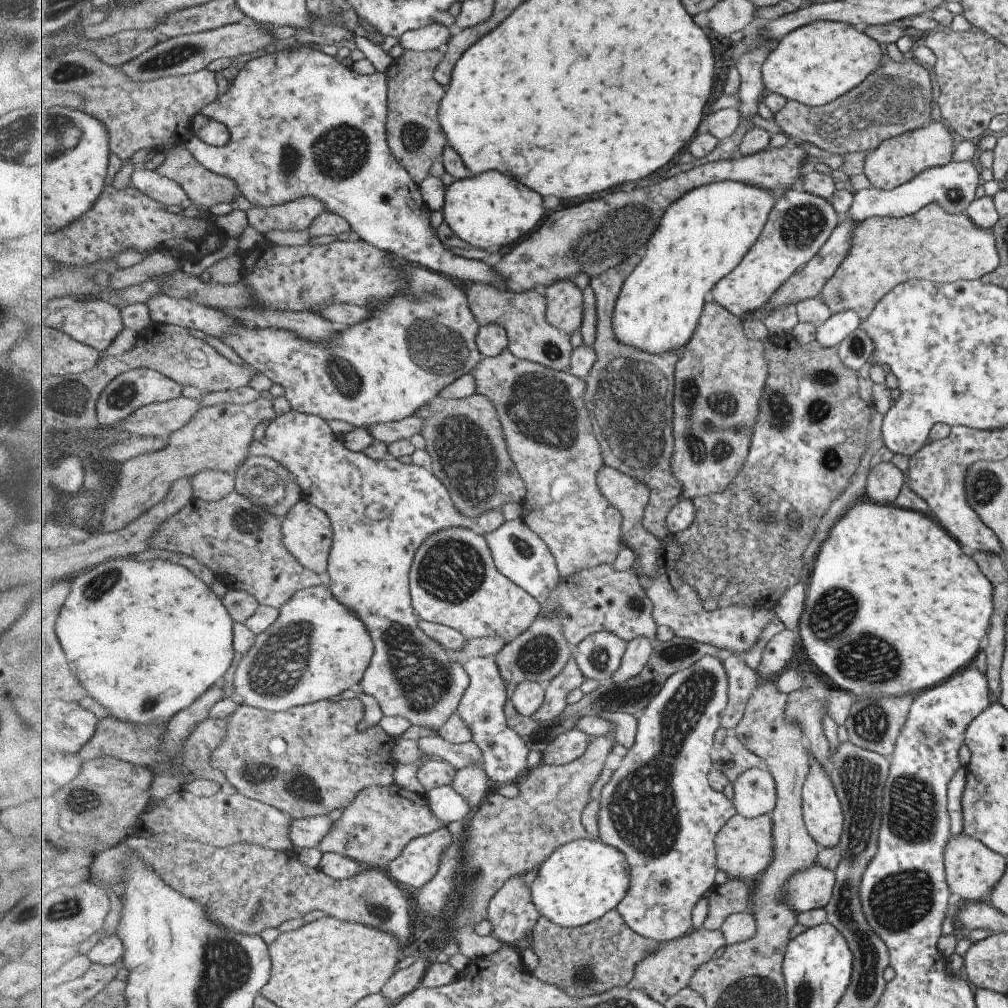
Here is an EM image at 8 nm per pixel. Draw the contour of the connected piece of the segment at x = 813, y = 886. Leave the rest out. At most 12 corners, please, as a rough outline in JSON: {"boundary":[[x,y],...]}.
{"boundary":[[816,862],[785,886],[783,902],[797,912],[825,908],[834,870]]}

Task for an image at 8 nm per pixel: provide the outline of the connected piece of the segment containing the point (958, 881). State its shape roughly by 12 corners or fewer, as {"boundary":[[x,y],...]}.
{"boundary":[[963,832],[943,848],[947,889],[979,901],[1005,870],[1003,856]]}

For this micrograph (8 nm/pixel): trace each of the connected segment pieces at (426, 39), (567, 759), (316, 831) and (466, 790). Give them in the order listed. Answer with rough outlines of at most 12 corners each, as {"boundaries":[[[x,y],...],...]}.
{"boundaries":[[[445,24],[405,32],[400,44],[406,51],[444,49],[451,30]],[[573,729],[544,748],[544,765],[564,766],[581,758],[591,736]],[[327,815],[293,819],[295,847],[317,849],[333,830]],[[483,764],[457,772],[453,788],[474,811],[489,795]]]}

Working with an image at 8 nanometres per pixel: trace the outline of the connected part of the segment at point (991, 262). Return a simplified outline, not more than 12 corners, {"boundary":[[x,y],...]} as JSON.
{"boundary":[[929,202],[859,222],[823,286],[865,319],[899,282],[999,266],[992,230]]}

